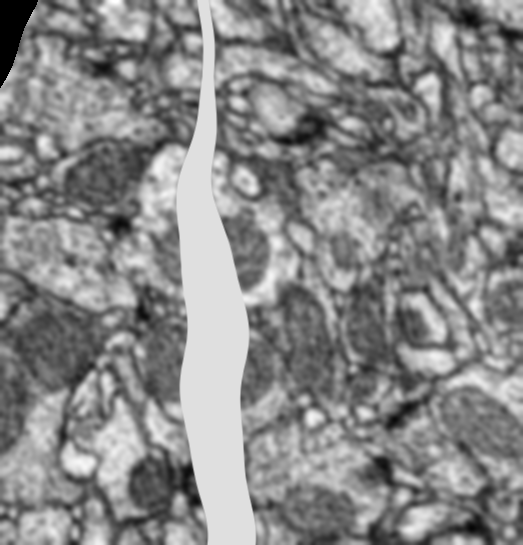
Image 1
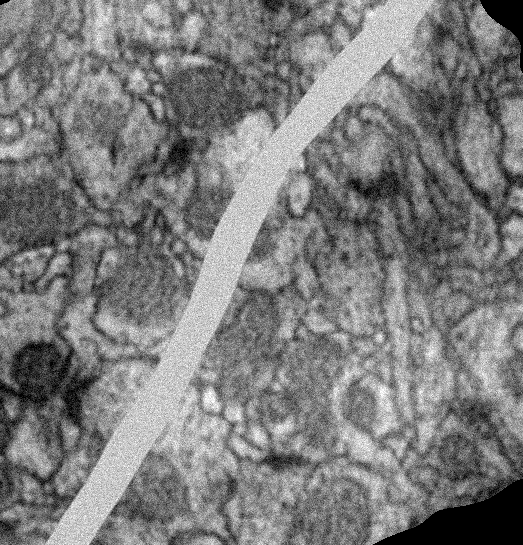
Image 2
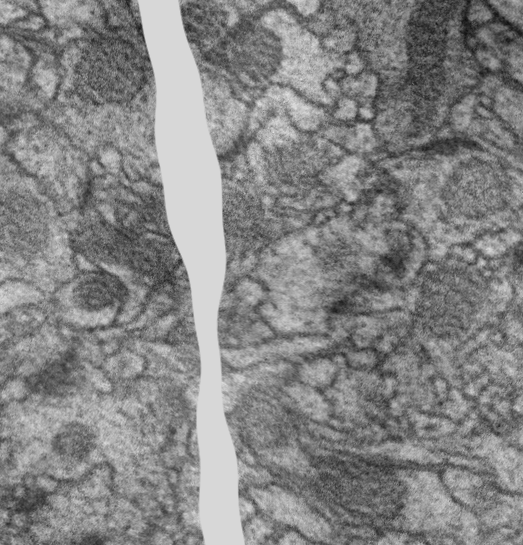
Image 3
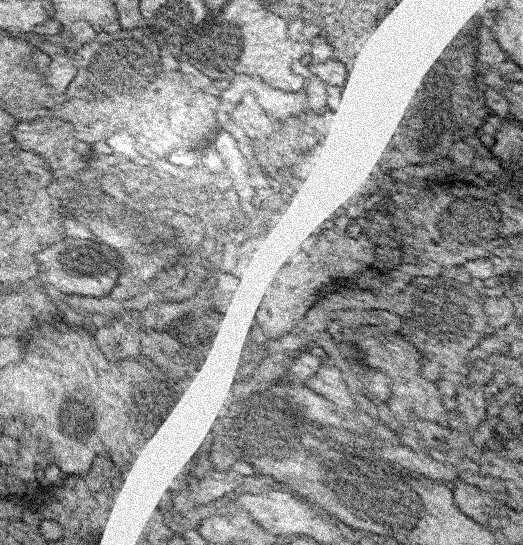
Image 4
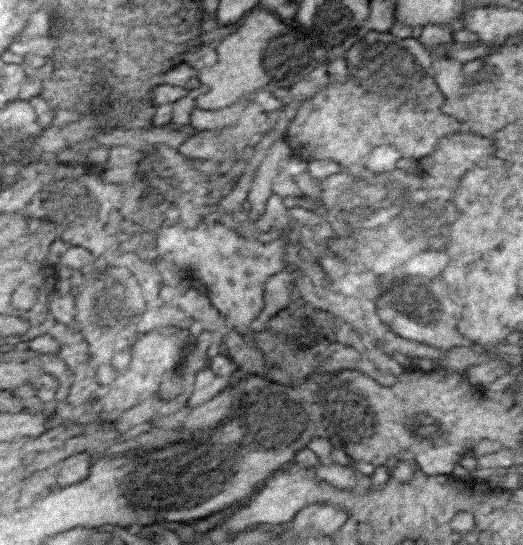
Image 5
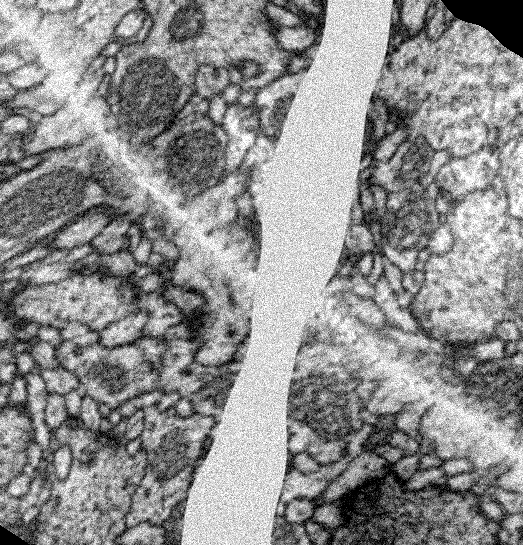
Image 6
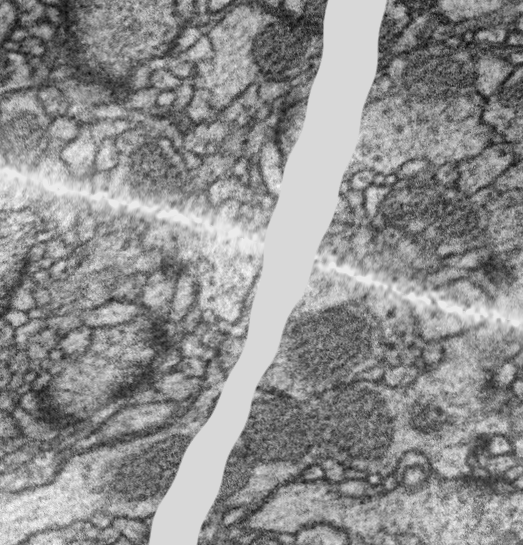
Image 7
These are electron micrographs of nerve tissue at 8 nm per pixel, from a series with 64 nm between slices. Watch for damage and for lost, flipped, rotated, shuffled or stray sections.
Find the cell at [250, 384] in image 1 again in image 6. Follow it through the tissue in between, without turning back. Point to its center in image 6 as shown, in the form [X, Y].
[392, 395]

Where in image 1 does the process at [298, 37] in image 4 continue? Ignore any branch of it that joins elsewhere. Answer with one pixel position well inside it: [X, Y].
[82, 466]

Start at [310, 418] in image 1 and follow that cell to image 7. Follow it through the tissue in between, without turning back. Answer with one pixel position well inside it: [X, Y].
[364, 179]

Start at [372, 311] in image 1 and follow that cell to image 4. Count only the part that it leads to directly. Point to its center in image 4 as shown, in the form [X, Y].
[122, 228]

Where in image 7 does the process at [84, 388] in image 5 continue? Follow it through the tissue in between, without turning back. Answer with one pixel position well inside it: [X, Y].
[39, 344]

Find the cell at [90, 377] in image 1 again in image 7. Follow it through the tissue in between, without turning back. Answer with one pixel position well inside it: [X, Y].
[162, 79]

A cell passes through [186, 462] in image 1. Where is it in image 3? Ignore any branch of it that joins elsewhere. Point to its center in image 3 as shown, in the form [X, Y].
[308, 117]

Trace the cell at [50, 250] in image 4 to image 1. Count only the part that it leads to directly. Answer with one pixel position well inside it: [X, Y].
[417, 318]

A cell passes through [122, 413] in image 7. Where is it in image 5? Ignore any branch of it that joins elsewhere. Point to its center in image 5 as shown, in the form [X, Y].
[209, 413]

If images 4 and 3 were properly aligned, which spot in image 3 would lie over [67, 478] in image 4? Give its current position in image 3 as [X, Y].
[58, 486]

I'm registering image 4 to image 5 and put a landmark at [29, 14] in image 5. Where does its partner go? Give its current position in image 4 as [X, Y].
[495, 31]

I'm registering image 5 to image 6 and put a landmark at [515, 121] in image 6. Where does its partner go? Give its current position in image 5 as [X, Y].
[520, 143]

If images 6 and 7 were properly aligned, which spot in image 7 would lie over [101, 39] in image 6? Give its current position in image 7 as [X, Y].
[396, 502]

